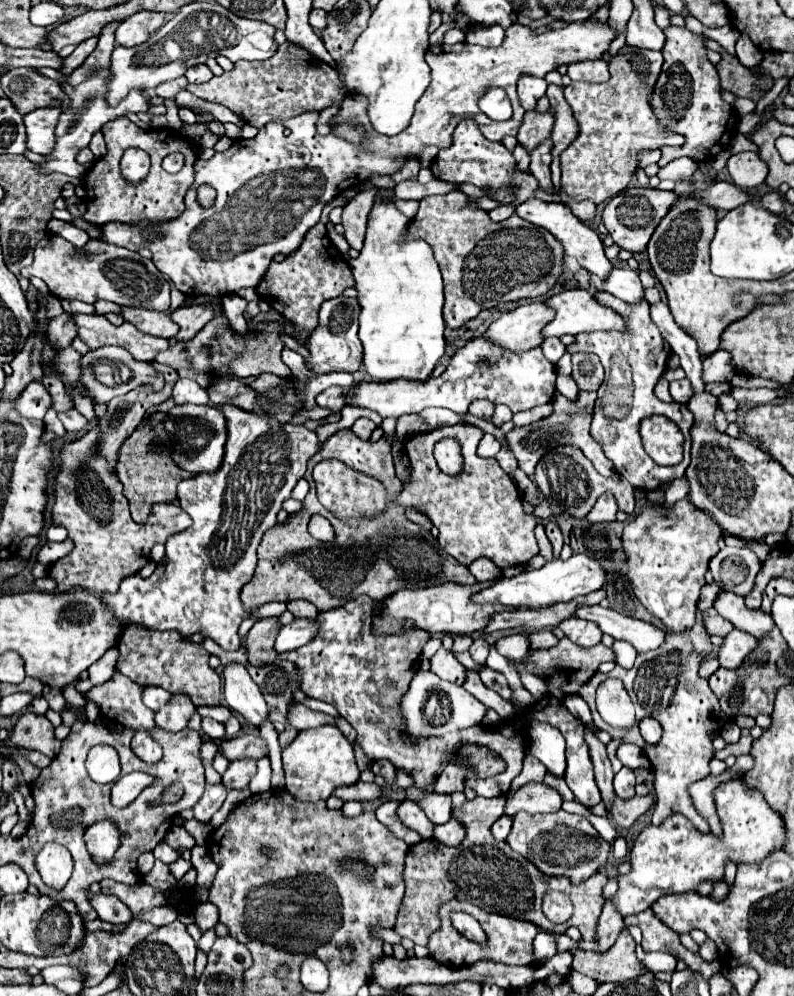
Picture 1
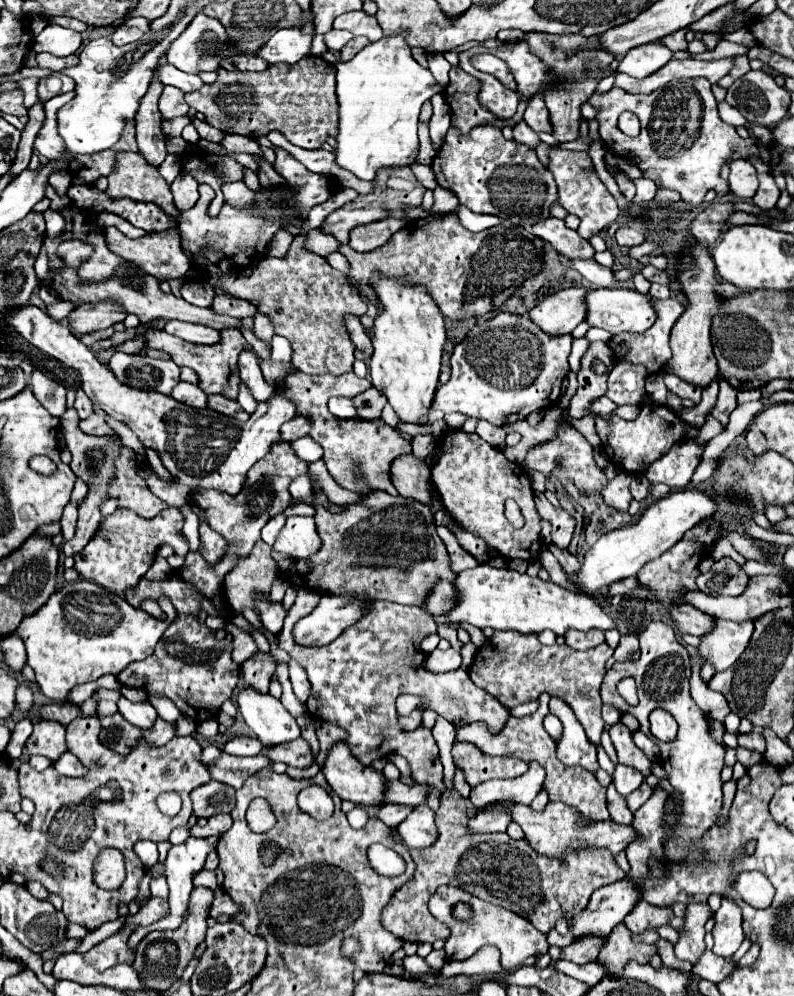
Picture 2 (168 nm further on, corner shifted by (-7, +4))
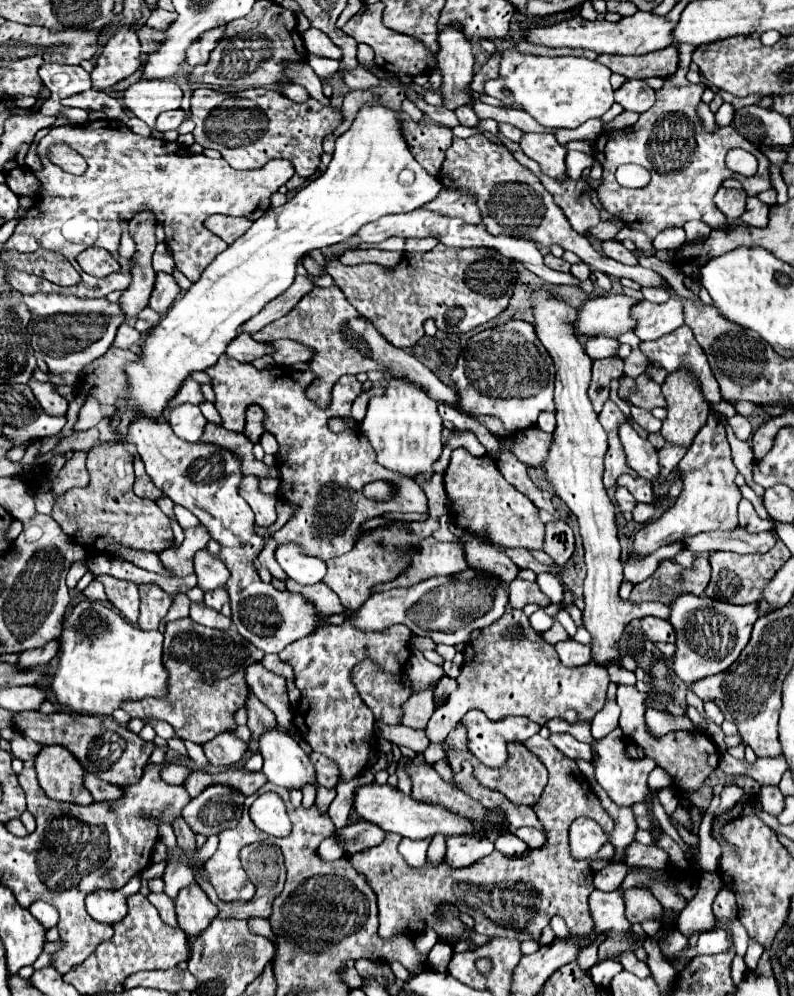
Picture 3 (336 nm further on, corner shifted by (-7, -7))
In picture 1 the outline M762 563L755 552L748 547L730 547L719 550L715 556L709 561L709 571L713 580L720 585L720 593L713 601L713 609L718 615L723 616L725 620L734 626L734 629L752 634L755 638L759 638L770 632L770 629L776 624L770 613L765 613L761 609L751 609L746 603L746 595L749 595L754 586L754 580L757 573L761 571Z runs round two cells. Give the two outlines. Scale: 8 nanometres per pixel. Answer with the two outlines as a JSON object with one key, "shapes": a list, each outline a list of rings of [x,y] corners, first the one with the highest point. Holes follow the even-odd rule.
{"shapes":[[[[726,546],[711,558],[709,571],[713,580],[720,585],[720,591],[734,592],[746,597],[753,589],[762,563],[748,547]]],[[[720,591],[712,606],[718,615],[729,620],[734,629],[752,634],[755,638],[763,636],[776,626],[770,613],[751,609],[746,603],[746,597],[738,596],[734,592]]]]}

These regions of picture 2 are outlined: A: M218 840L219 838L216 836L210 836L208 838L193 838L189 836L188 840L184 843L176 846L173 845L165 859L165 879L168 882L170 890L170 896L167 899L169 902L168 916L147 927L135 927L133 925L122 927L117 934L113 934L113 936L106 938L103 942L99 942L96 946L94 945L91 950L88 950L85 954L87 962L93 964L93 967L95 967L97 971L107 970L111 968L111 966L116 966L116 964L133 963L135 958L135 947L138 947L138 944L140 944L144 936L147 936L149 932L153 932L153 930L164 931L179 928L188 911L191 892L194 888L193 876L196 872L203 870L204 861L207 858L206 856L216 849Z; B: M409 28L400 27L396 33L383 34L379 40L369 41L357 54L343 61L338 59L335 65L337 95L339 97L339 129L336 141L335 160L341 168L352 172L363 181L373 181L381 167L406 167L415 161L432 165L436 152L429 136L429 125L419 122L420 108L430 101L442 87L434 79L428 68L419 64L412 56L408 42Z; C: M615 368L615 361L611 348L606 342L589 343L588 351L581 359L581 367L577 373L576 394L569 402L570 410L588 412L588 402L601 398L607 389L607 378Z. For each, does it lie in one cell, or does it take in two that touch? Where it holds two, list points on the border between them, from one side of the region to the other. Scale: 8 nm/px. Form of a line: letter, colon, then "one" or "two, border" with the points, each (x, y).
A: two, border (137, 927), (126, 940), (126, 943), (133, 950)
B: two, border (419, 122), (416, 130), (418, 139), (416, 160)
C: one

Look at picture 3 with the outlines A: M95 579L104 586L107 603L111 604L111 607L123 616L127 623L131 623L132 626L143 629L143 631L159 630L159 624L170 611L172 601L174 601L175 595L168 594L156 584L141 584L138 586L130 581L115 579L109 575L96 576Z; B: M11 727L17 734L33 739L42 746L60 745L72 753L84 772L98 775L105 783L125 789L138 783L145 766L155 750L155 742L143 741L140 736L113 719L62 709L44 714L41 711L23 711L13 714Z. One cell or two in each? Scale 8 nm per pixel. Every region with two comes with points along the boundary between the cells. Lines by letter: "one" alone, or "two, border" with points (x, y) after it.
A: two, border (139, 586), (137, 588), (139, 597), (137, 626)
B: one

